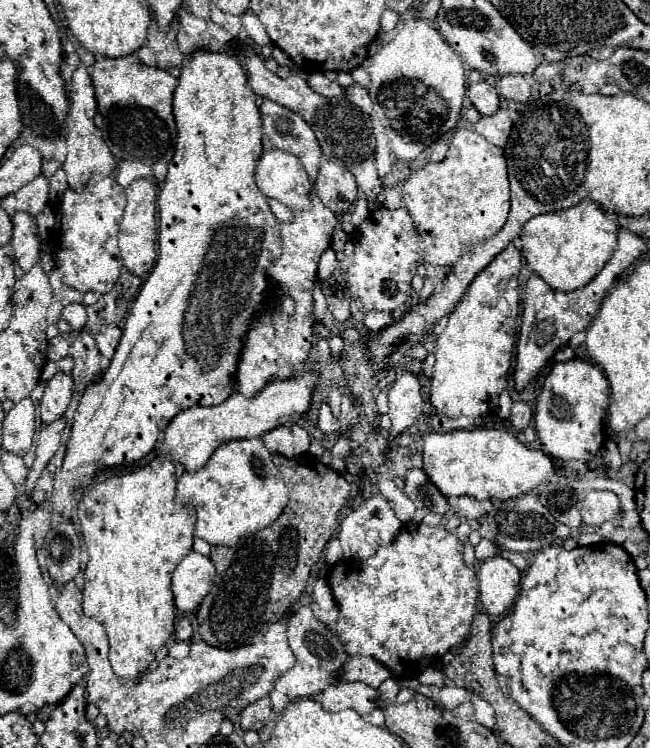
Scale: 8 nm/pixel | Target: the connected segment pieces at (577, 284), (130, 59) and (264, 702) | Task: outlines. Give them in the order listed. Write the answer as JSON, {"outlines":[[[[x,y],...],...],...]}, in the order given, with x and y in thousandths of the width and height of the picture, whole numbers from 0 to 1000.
{"outlines":[[[[894,267],[878,281],[820,289],[805,302],[802,321],[811,356],[823,366],[854,388],[885,388],[900,382],[940,342],[949,321],[949,302],[915,270]]],[[[209,71],[186,78],[155,75],[146,91],[158,94],[158,123],[149,123],[149,150],[158,160],[155,184],[165,190],[171,206],[214,217],[260,217],[272,190],[269,158],[263,150],[269,104],[251,91],[220,86]]],[[[411,930],[395,936],[395,939],[389,939],[389,941],[383,941],[371,952],[371,976],[374,979],[380,979],[380,976],[398,979],[411,968],[417,952],[420,952],[420,947],[417,947],[417,937]]]]}

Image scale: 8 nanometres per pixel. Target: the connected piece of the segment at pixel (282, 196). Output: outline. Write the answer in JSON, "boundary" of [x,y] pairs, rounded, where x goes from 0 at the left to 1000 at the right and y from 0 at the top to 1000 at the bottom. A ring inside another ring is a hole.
{"boundary":[[[405,201],[392,225],[392,246],[411,262],[445,278],[472,278],[475,243],[457,209],[442,201]]]}

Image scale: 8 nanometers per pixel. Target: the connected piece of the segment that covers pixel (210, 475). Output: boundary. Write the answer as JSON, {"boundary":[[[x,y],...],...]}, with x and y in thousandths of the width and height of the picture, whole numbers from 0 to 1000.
{"boundary":[[[402,586],[346,591],[318,623],[285,628],[272,639],[272,674],[294,671],[300,676],[300,714],[322,727],[352,727],[377,711],[414,703],[432,687],[442,666],[442,647]]]}

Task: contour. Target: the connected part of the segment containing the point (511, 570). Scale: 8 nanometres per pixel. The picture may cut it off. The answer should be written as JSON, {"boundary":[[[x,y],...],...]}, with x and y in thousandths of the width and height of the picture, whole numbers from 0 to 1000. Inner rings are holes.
{"boundary":[[[755,743],[734,762],[734,778],[737,778],[737,797],[749,818],[755,824],[771,824],[789,810],[802,767],[780,746]]]}

